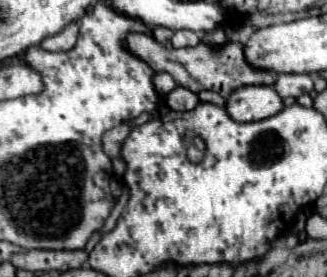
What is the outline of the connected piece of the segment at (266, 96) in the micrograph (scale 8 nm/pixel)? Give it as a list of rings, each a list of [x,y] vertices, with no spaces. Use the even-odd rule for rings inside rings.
[[[268,85],[240,87],[226,101],[226,111],[234,121],[262,121],[280,113],[282,107],[282,97]]]

